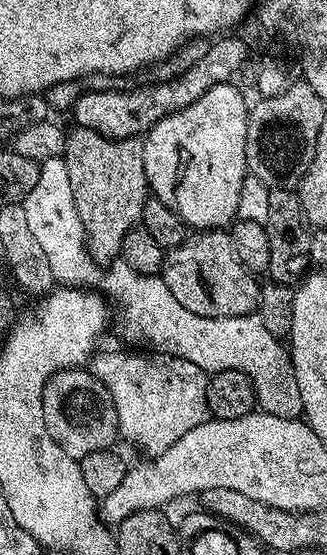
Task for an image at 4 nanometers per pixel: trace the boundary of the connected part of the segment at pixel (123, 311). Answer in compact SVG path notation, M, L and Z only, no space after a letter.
M61 156L47 158L40 161L40 165L39 182L35 182L23 203L31 235L38 240L43 254L47 254L47 262L51 262L54 281L104 293L115 309L118 334L134 349L162 356L178 356L187 362L195 362L195 366L202 368L206 374L223 370L247 373L252 378L256 405L260 411L296 419L303 414L289 353L280 339L266 329L257 312L235 318L207 318L191 314L191 310L179 306L175 294L167 290L167 282L159 274L139 274L120 258L102 271L90 258L85 246L85 231L71 194L71 178L67 178L64 159Z

